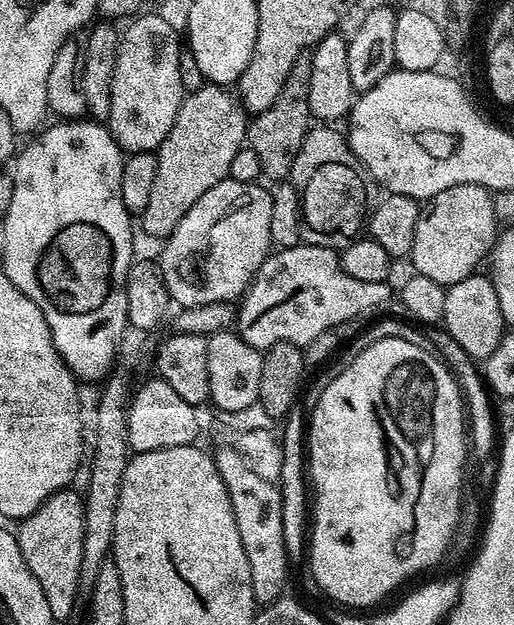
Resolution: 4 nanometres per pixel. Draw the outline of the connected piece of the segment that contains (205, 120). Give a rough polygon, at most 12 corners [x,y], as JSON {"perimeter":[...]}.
{"perimeter":[[227,88],[187,94],[142,214],[168,238],[228,177],[249,118]]}

